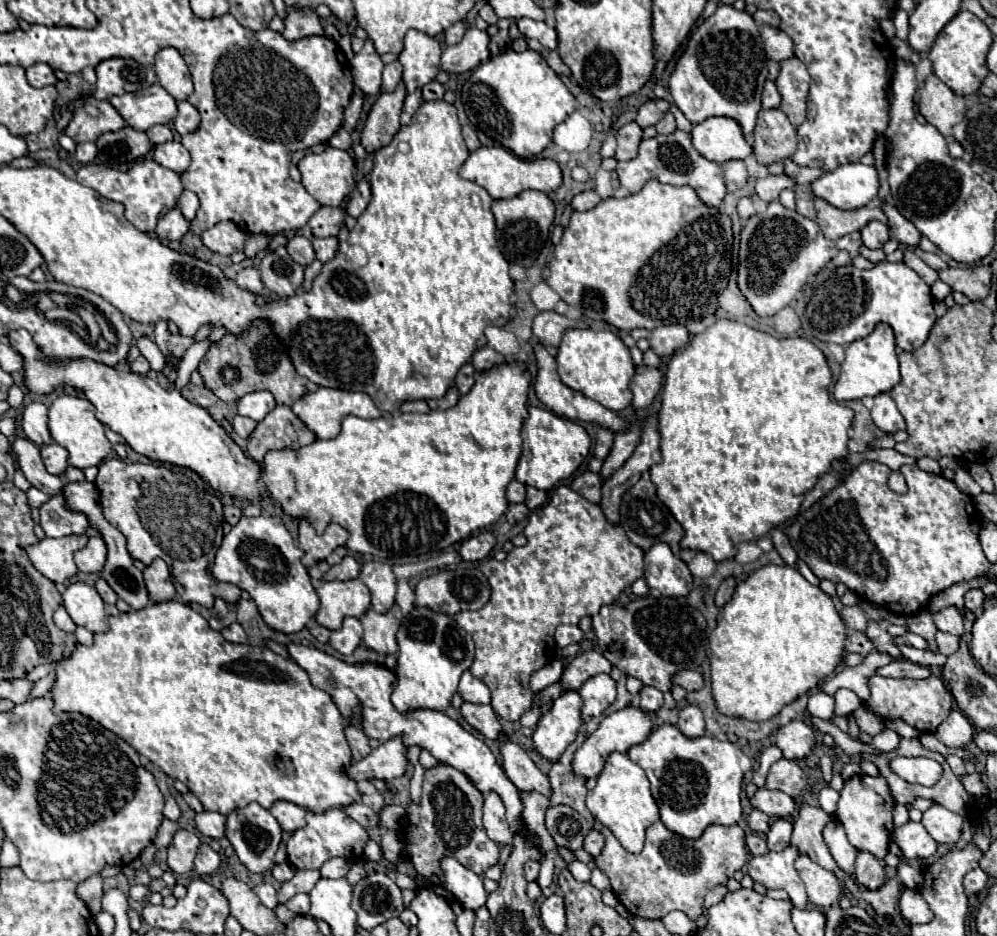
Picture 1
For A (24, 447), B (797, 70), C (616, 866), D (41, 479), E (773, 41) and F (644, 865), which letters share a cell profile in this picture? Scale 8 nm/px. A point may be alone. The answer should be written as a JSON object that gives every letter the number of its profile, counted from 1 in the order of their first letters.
{"A":1,"B":2,"C":3,"D":1,"E":4,"F":3}

